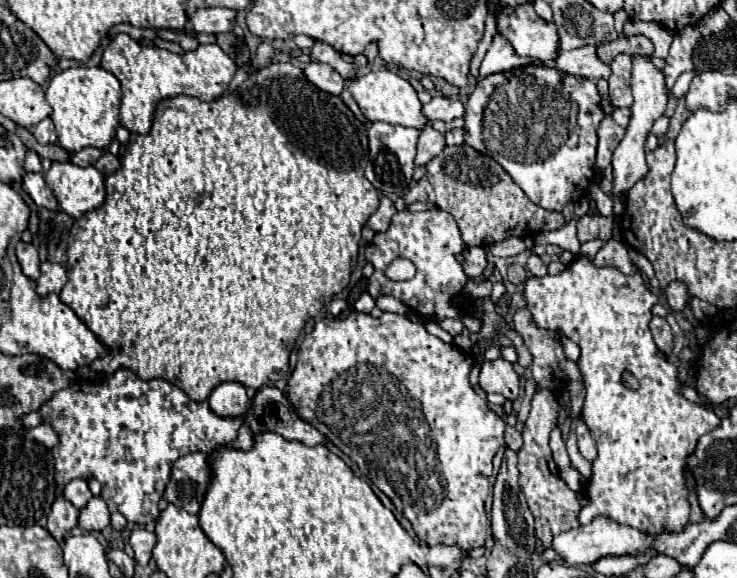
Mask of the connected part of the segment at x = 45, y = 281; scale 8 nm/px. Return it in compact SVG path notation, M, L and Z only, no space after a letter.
M44 261L40 265L40 279L36 281L36 293L38 295L48 295L48 293L60 293L60 289L66 285L66 269L58 263Z

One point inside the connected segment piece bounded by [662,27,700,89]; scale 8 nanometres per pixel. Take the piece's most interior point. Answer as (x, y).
(682, 49)

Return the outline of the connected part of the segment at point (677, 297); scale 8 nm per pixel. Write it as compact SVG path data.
M672 281L672 283L664 289L664 297L666 297L666 301L668 301L668 305L670 305L672 311L682 311L682 309L688 305L688 301L690 301L688 289L686 289L684 283L680 283L680 281Z

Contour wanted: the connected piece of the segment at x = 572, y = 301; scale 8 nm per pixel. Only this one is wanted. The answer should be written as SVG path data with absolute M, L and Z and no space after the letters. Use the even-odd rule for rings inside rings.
M578 255L558 275L532 277L526 281L524 293L534 323L542 329L560 329L568 339L580 345L582 351L578 359L578 367L586 385L582 419L596 441L598 455L592 461L592 477L584 483L588 505L584 505L578 513L580 525L588 525L596 517L608 517L646 535L682 531L690 515L684 485L684 459L694 451L700 435L720 425L720 417L714 411L708 411L706 407L690 403L686 397L682 397L680 383L676 379L676 367L658 355L660 351L648 329L652 319L650 309L658 303L658 297L646 289L640 273L624 275L614 267L598 269L582 255ZM624 371L630 371L638 379L640 387L636 391L622 385Z

